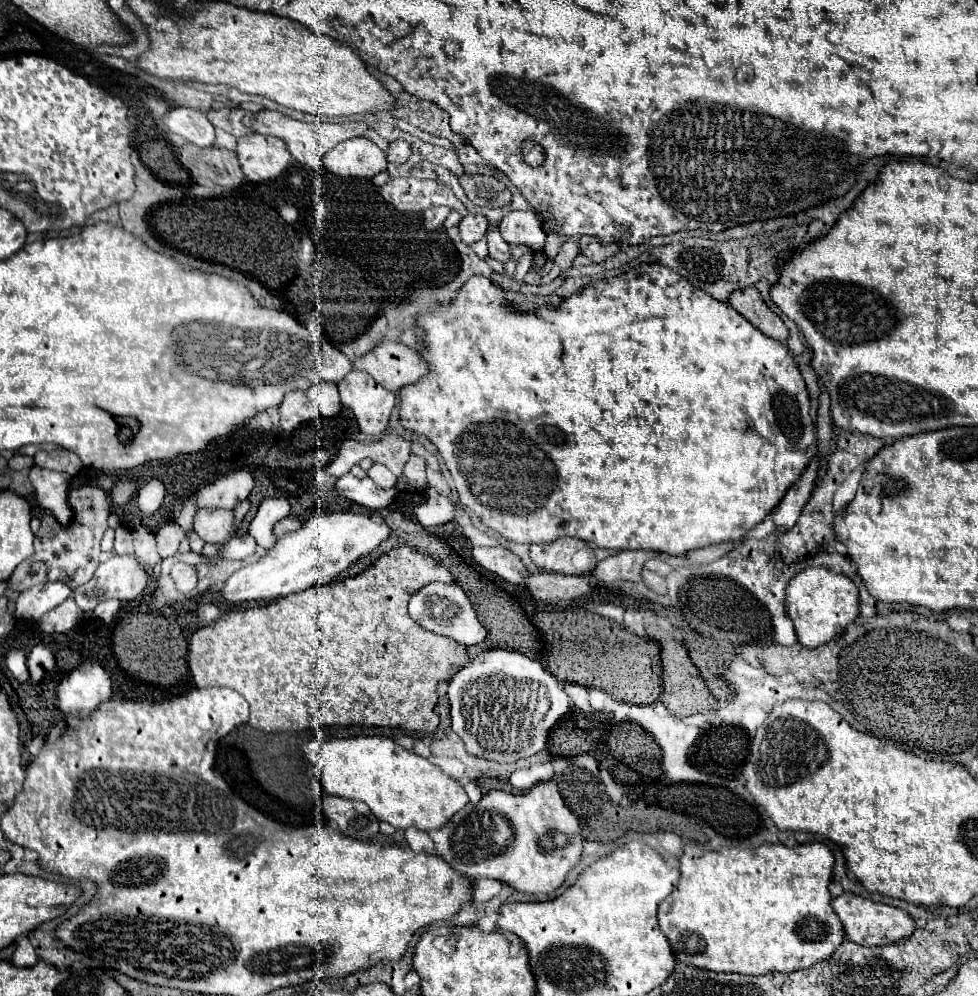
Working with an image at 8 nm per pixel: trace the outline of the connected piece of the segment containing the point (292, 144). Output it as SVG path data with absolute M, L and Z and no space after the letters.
M262 110L258 112L258 118L256 114L252 116L244 116L242 120L248 128L252 128L254 132L258 134L272 134L272 136L278 136L286 142L290 154L298 160L302 165L310 168L316 168L320 171L323 168L322 158L326 152L330 152L336 144L344 142L344 140L350 140L350 138L356 138L356 136L362 136L366 130L368 130L368 124L366 122L342 122L342 124L330 124L330 122L300 122L300 120L292 120L280 112L272 112L272 110Z

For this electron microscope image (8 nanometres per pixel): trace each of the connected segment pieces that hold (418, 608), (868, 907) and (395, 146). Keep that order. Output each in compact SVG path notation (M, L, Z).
M432 582L426 588L420 588L418 592L412 594L410 604L408 604L408 612L412 616L412 620L416 620L422 628L452 638L464 646L472 646L478 644L486 638L486 630L484 626L478 622L476 612L472 610L472 604L468 600L468 596L462 592L460 586L456 584L442 584L442 582Z
M844 892L836 900L832 900L832 910L840 918L846 938L856 942L856 944L886 946L886 944L892 944L892 942L896 942L900 938L906 938L914 932L914 920L902 908L894 908L894 906L888 906L888 904L864 900L860 896L852 894L852 892Z
M396 140L388 144L388 152L386 152L386 160L392 164L404 164L410 158L410 144L406 140Z

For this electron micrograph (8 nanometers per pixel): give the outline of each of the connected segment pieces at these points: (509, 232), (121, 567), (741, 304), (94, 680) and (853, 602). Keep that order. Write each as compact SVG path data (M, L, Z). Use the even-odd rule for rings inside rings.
M512 210L500 222L500 234L510 245L526 245L542 250L545 234L541 219L534 212Z
M112 556L98 566L94 578L72 596L82 612L92 612L102 600L136 600L146 588L148 574L134 556Z
M754 286L732 292L732 296L728 298L728 304L736 312L740 312L752 326L756 326L762 334L766 334L774 340L780 340L780 342L784 342L788 338L788 330L786 330L784 322L762 302L762 298Z
M84 662L62 678L57 696L64 714L88 716L100 702L110 700L112 680L100 664Z
M806 568L786 588L786 616L794 622L796 638L806 648L818 648L840 634L858 614L858 588L844 576L826 568Z

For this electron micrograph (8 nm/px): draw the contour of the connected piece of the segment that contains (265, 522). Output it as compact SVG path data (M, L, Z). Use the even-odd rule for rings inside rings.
M266 498L260 504L254 520L250 522L248 534L256 540L258 546L270 550L276 544L276 536L272 532L274 524L288 514L290 514L290 504L286 498Z

